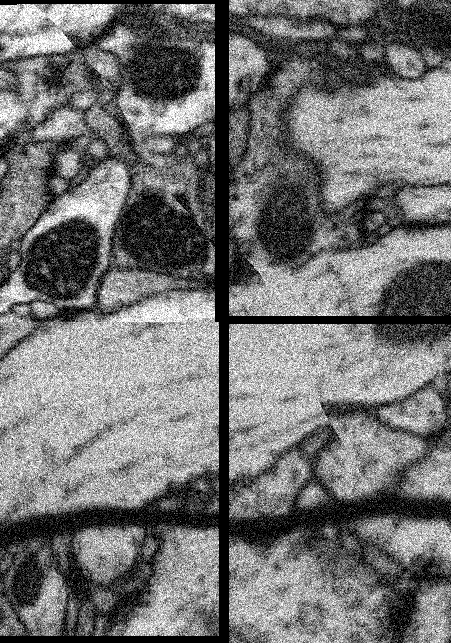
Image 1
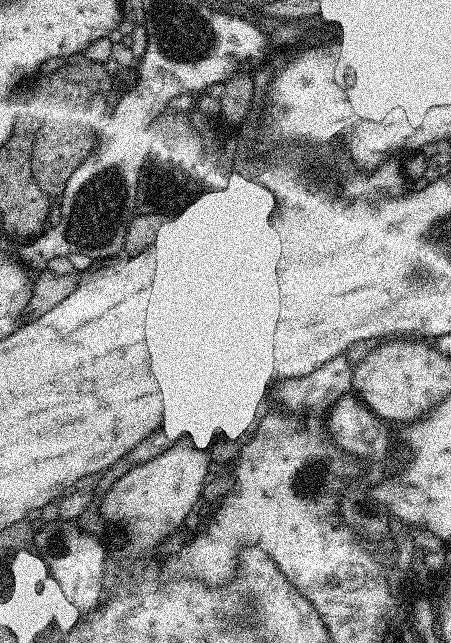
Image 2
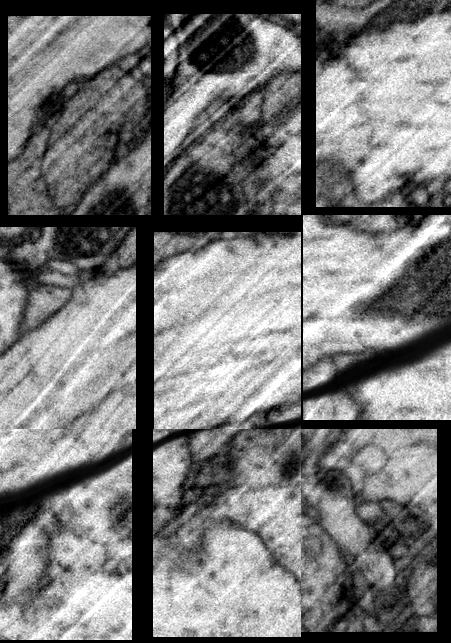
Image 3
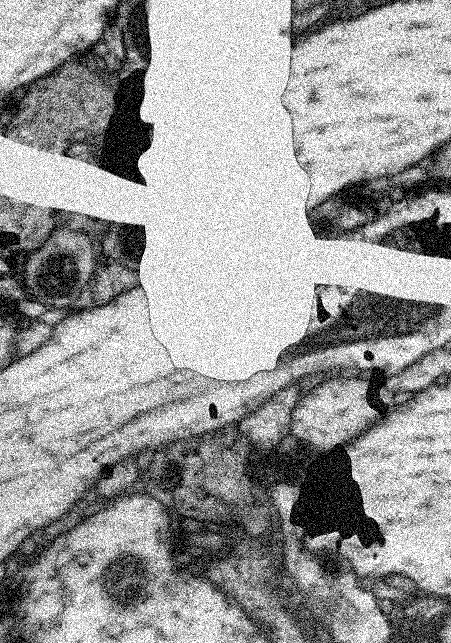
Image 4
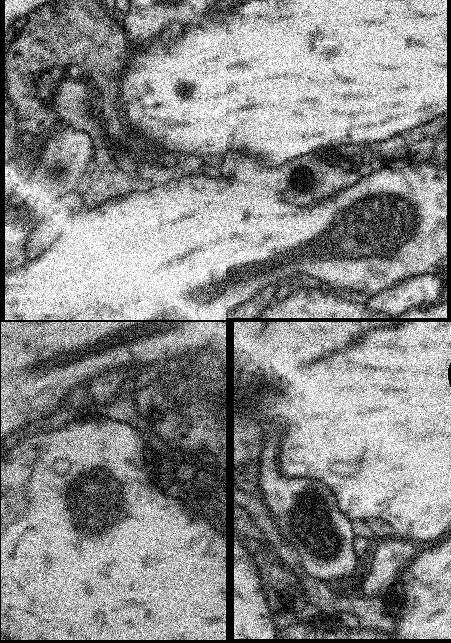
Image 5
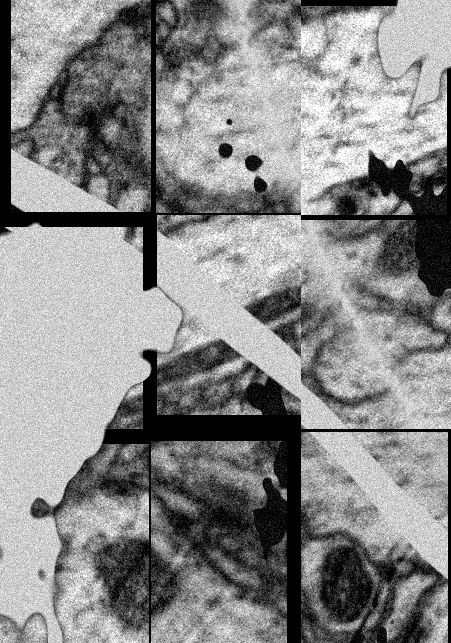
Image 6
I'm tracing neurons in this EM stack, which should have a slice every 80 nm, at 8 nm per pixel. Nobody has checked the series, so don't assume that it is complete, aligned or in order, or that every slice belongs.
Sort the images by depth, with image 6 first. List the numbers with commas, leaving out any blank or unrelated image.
6, 5, 4, 3, 2, 1

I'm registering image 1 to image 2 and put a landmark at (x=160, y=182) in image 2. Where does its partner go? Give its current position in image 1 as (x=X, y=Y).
(x=134, y=243)

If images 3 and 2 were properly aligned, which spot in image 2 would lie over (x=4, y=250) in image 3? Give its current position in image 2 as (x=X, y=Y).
(x=18, y=244)

